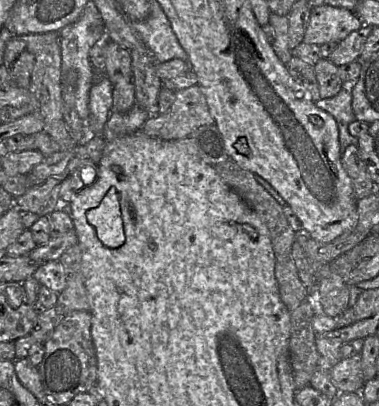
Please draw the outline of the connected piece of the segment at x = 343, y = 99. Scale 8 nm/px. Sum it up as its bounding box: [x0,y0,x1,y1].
[316,82,358,153]

